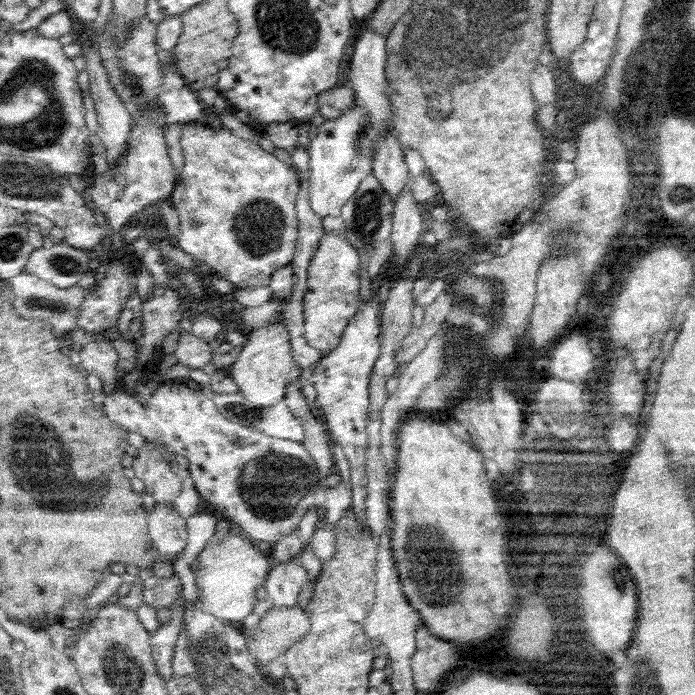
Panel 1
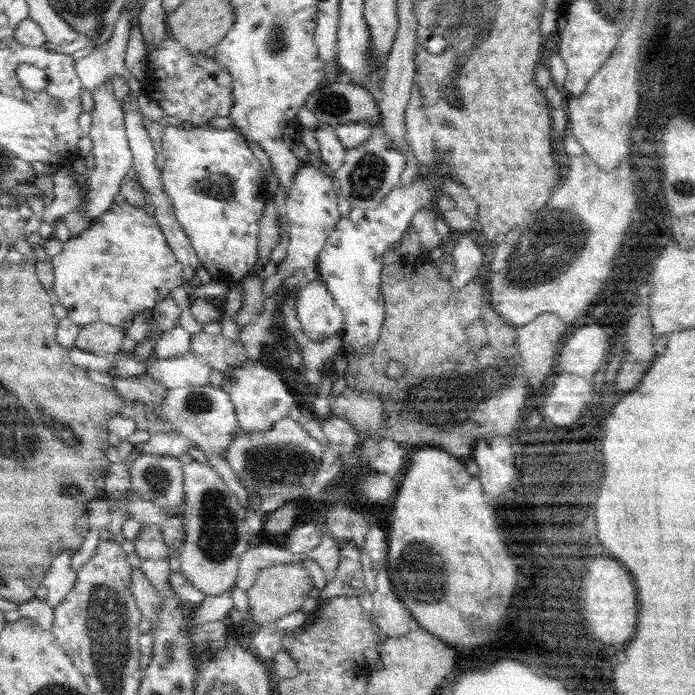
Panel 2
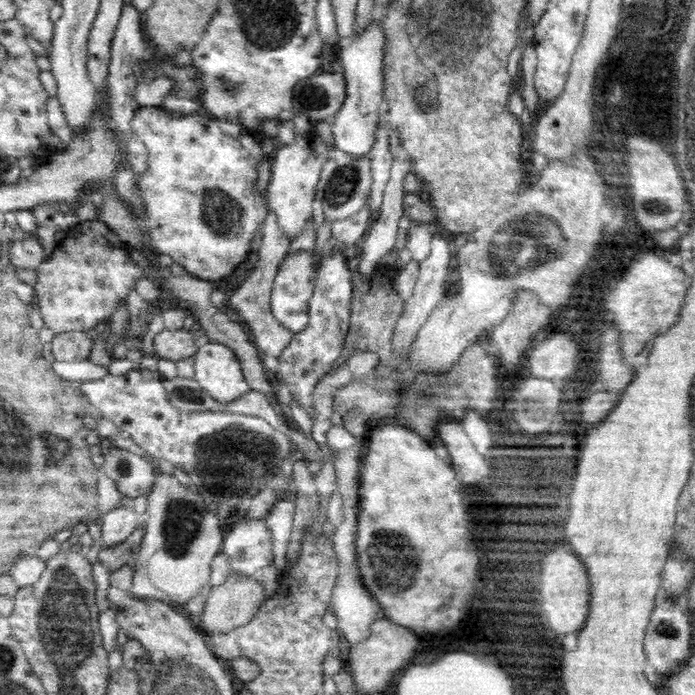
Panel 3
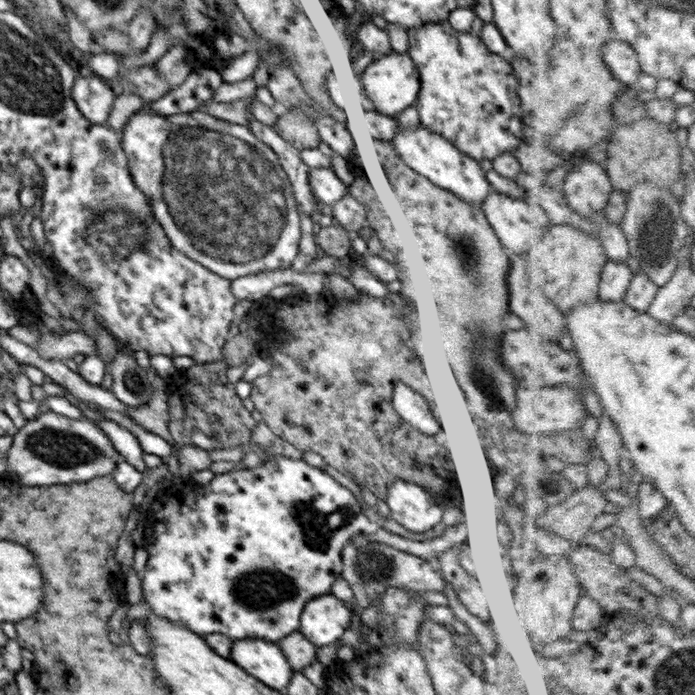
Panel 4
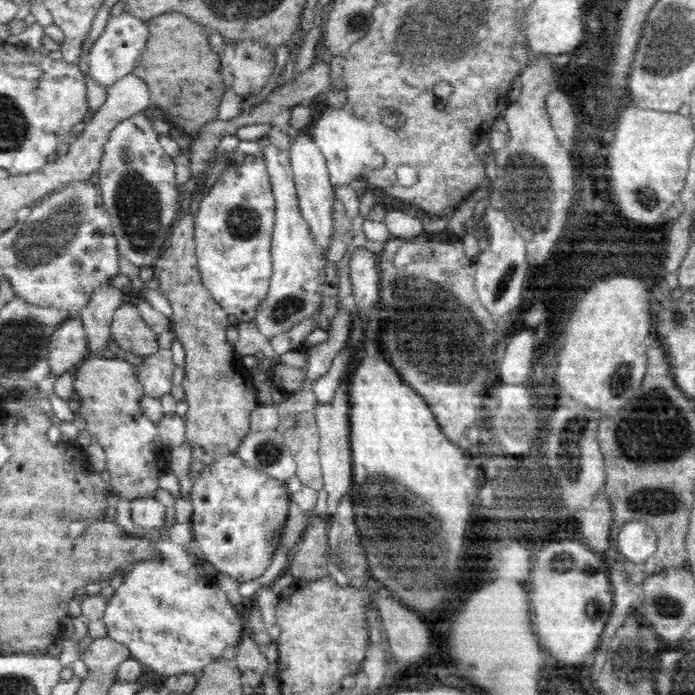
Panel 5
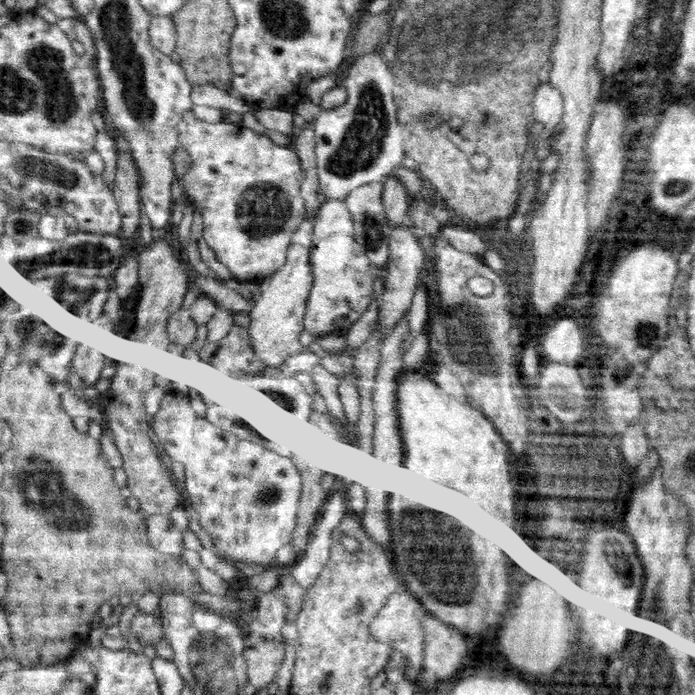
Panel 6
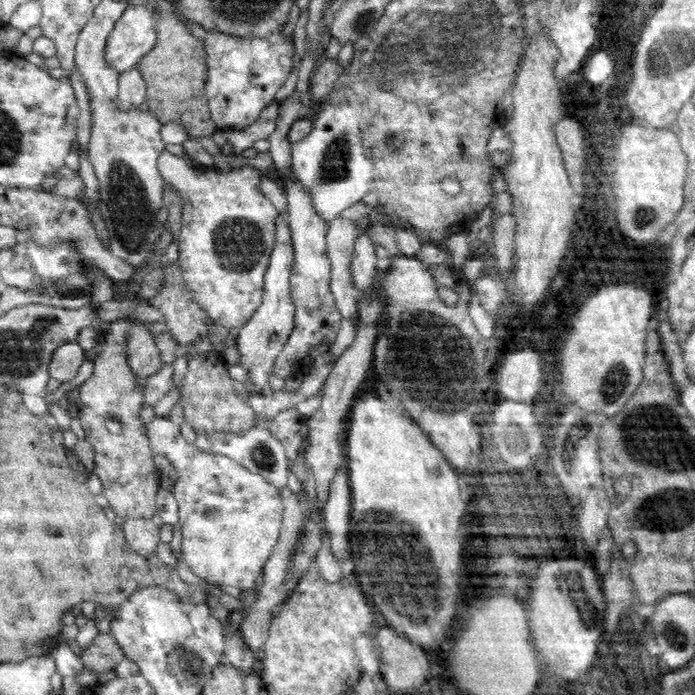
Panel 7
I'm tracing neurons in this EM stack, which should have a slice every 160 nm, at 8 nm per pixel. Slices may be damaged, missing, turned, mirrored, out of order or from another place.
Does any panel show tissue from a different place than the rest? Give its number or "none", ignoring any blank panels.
4

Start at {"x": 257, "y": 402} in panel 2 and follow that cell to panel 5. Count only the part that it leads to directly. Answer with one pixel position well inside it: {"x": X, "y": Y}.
{"x": 298, "y": 286}

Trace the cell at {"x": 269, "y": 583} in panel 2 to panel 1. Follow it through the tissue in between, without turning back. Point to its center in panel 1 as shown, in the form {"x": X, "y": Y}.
{"x": 283, "y": 628}

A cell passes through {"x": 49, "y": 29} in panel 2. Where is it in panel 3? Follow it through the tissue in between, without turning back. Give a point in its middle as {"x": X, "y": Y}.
{"x": 33, "y": 10}

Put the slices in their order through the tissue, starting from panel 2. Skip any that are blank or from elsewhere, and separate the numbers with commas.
2, 3, 1, 6, 7, 5

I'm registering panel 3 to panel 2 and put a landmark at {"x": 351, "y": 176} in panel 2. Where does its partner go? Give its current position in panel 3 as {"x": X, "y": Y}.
{"x": 332, "y": 172}

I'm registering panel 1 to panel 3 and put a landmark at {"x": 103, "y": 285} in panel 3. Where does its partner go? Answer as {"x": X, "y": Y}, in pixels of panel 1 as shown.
{"x": 134, "y": 297}

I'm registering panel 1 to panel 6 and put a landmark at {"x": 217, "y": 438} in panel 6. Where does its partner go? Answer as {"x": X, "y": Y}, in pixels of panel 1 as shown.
{"x": 232, "y": 429}

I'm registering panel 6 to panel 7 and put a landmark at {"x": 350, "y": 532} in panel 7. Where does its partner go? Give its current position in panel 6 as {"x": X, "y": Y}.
{"x": 382, "y": 510}

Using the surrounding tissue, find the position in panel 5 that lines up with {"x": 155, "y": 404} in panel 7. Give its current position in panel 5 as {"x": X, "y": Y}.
{"x": 159, "y": 390}

